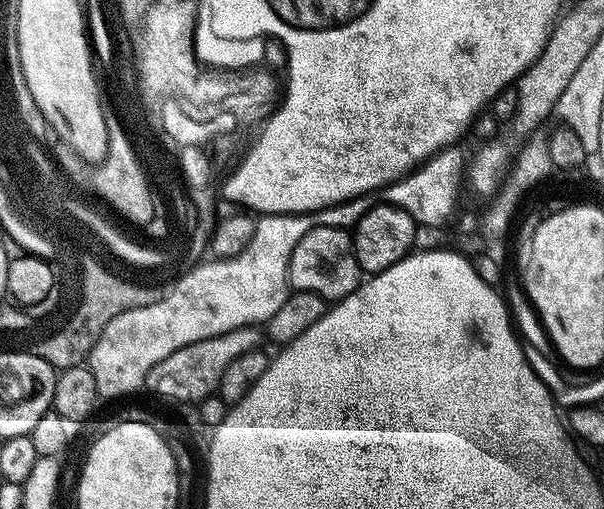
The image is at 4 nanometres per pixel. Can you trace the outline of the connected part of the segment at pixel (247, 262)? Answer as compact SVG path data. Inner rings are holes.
M458 146L448 147L381 191L346 200L319 212L259 215L254 221L252 242L248 242L240 255L230 260L211 259L191 267L186 270L190 272L184 273L178 285L172 290L170 288L160 302L124 310L102 328L88 355L88 367L96 380L99 397L103 401L114 400L117 396L136 391L138 387L141 389L156 362L164 362L168 354L176 354L176 350L192 346L192 342L216 338L237 328L265 325L272 314L284 306L292 250L296 250L296 242L300 242L310 228L336 226L353 229L360 218L364 218L364 214L378 204L391 204L404 209L415 225L449 225L458 208L462 171L466 168L466 156L460 149Z

